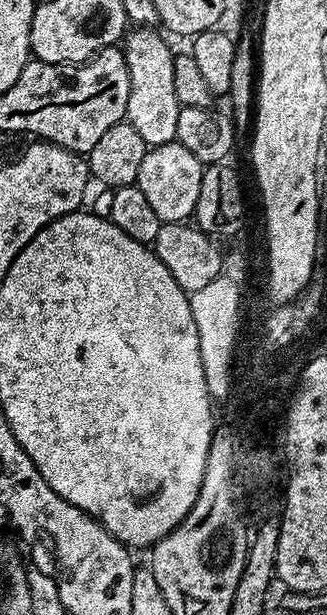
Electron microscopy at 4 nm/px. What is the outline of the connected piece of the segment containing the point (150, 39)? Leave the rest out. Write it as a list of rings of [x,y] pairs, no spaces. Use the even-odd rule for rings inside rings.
[[[131,28],[121,42],[123,62],[127,65],[131,81],[126,121],[137,128],[137,136],[141,136],[148,147],[164,146],[166,142],[176,141],[177,116],[181,107],[173,88],[175,54],[167,47],[166,40],[158,29]]]

